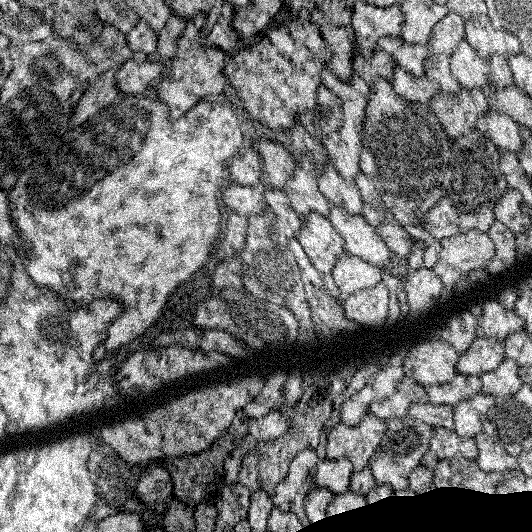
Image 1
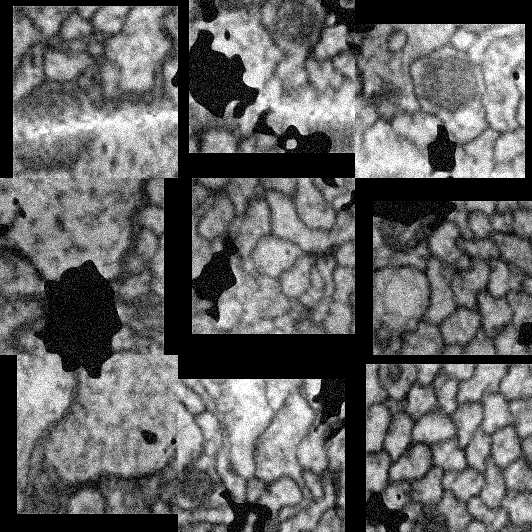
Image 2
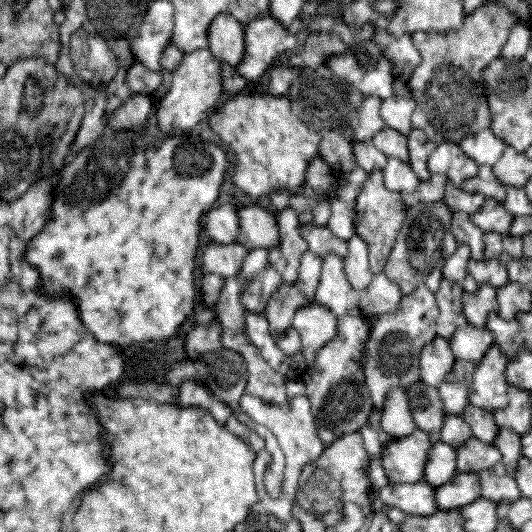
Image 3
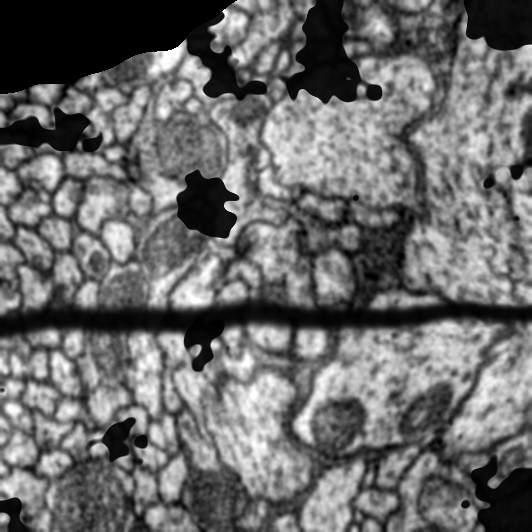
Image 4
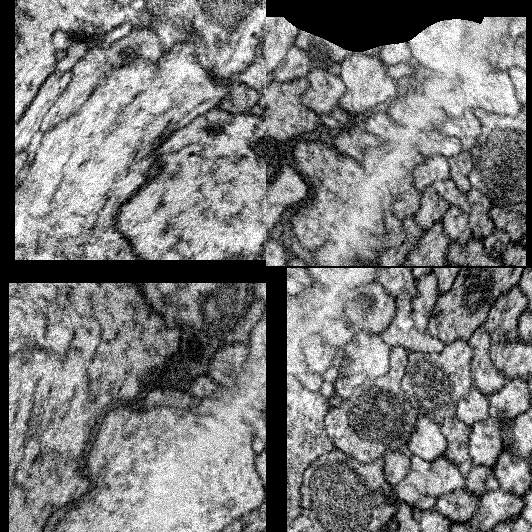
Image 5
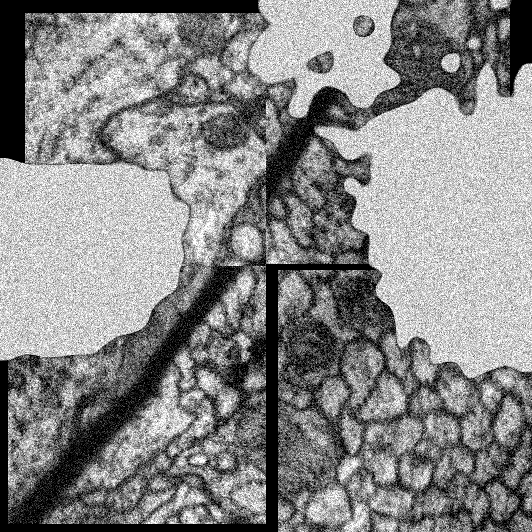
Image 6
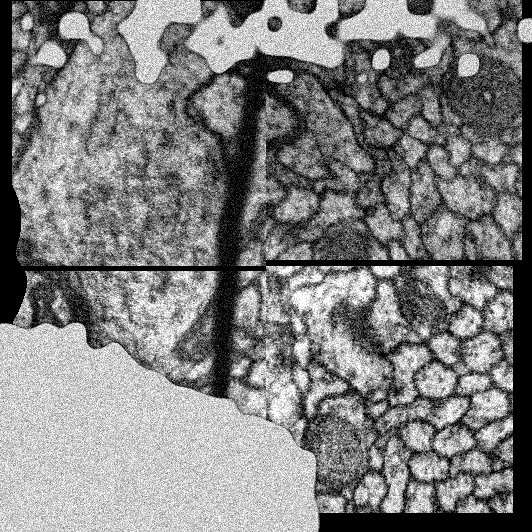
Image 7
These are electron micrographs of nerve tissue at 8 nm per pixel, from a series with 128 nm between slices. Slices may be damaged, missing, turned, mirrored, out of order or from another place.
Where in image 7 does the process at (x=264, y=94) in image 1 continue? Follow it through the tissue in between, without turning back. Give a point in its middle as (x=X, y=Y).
(x=331, y=140)

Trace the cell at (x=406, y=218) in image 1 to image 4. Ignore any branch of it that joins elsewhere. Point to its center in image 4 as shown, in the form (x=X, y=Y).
(x=144, y=367)

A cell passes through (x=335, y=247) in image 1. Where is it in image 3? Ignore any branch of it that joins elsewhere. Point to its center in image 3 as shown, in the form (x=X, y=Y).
(x=288, y=300)

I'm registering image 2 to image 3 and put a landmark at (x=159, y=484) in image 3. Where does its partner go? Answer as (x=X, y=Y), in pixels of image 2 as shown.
(x=121, y=410)

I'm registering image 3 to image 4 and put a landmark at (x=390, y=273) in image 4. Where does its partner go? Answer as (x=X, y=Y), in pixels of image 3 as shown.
(x=149, y=348)

